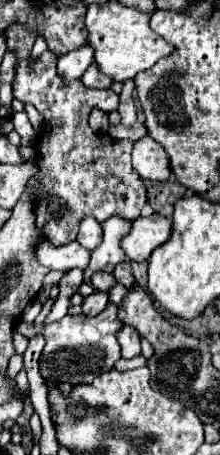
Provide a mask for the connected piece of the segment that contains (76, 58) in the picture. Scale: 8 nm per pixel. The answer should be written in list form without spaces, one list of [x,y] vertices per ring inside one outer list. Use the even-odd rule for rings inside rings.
[[[84,44],[78,50],[72,50],[64,56],[58,58],[56,64],[56,72],[60,78],[68,80],[80,80],[82,72],[92,64],[92,48],[88,48],[88,44]]]

